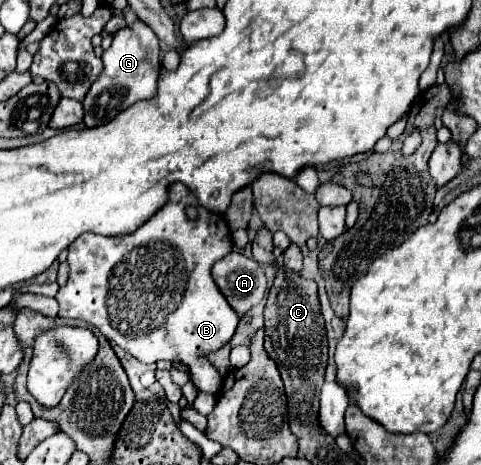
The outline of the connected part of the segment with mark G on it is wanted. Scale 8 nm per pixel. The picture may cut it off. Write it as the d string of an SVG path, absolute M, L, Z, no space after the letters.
M137 18L131 26L115 32L113 44L109 50L103 52L105 70L101 72L99 80L87 92L83 106L85 106L85 126L101 126L111 122L119 112L135 104L137 100L149 100L157 94L157 80L159 80L159 66L161 66L161 48L159 38L147 22Z

